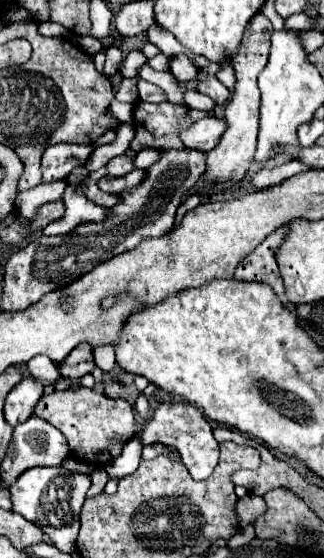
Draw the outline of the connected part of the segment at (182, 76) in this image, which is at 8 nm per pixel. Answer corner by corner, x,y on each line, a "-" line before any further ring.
185,53
171,57
169,71
175,75
177,81
189,81
189,79
195,79
195,77
199,75
199,67
197,67
197,65
193,63
193,59
187,57

